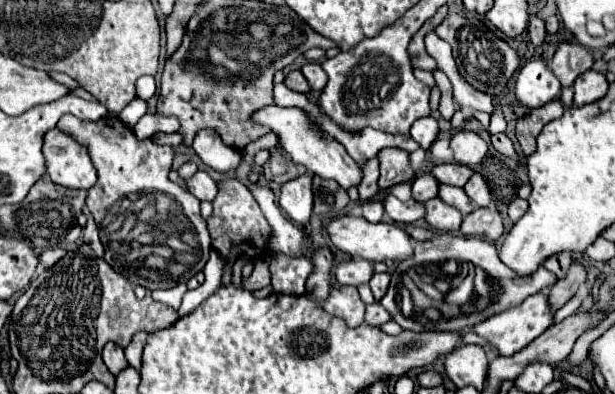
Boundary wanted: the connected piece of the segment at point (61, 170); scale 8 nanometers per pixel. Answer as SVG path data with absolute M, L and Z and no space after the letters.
M52 128L44 136L44 156L48 178L64 188L88 190L98 180L96 168L88 156L88 148L60 128Z

